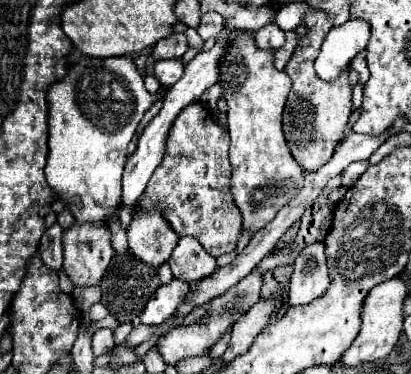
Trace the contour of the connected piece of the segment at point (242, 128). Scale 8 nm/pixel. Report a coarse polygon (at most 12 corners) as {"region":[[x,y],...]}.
{"region":[[232,33],[230,191],[254,235],[304,187],[282,129],[290,77]]}

